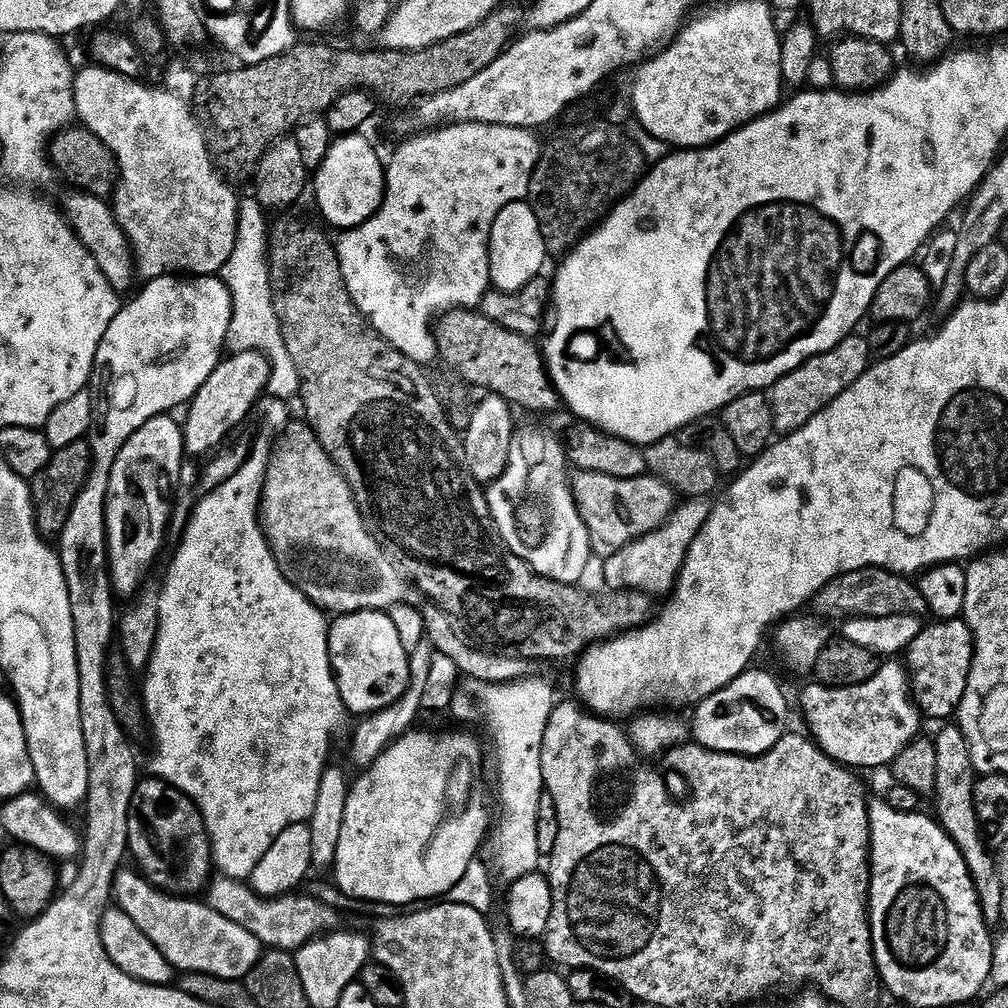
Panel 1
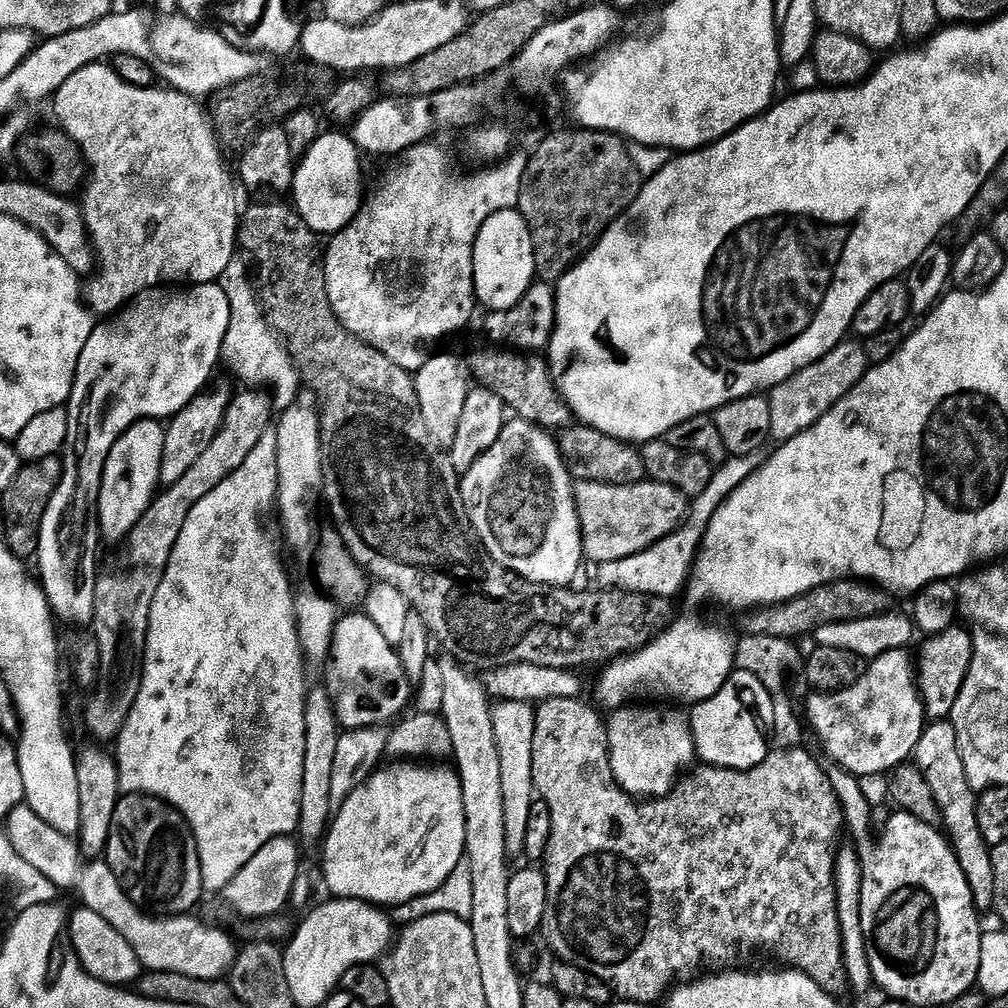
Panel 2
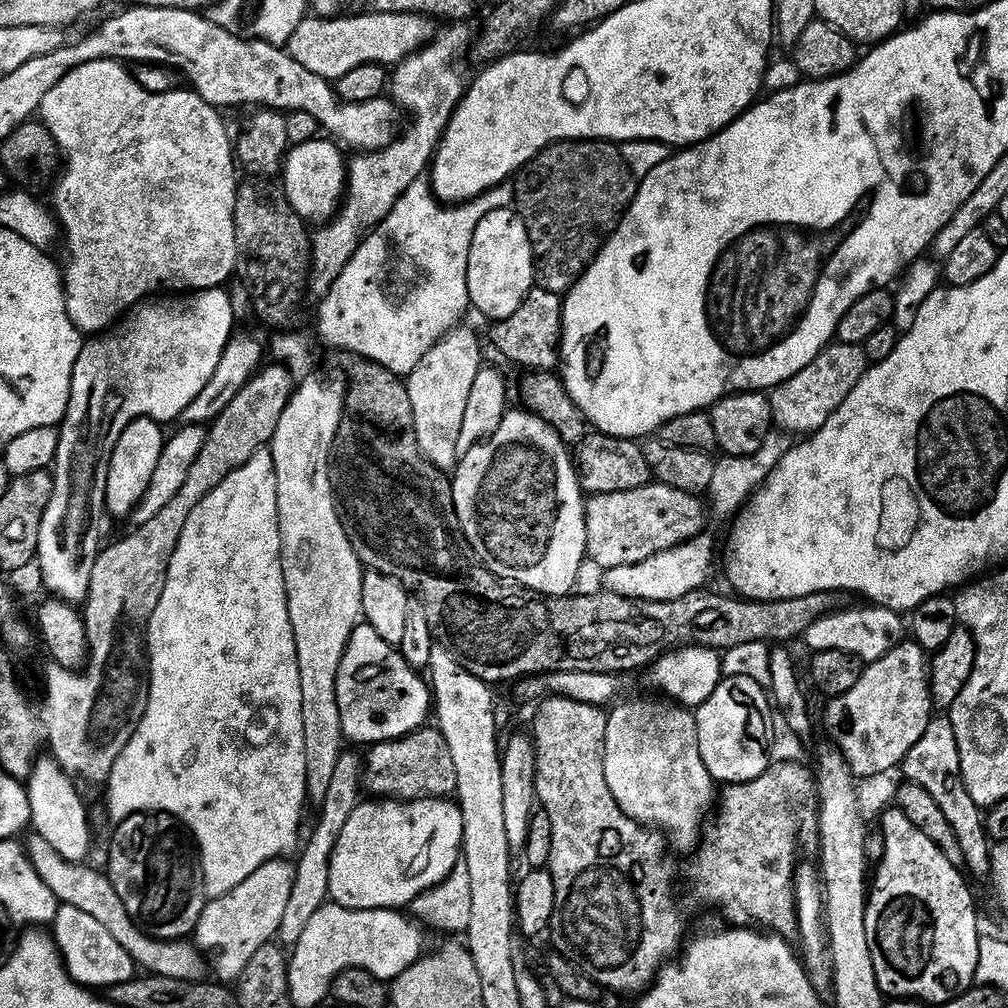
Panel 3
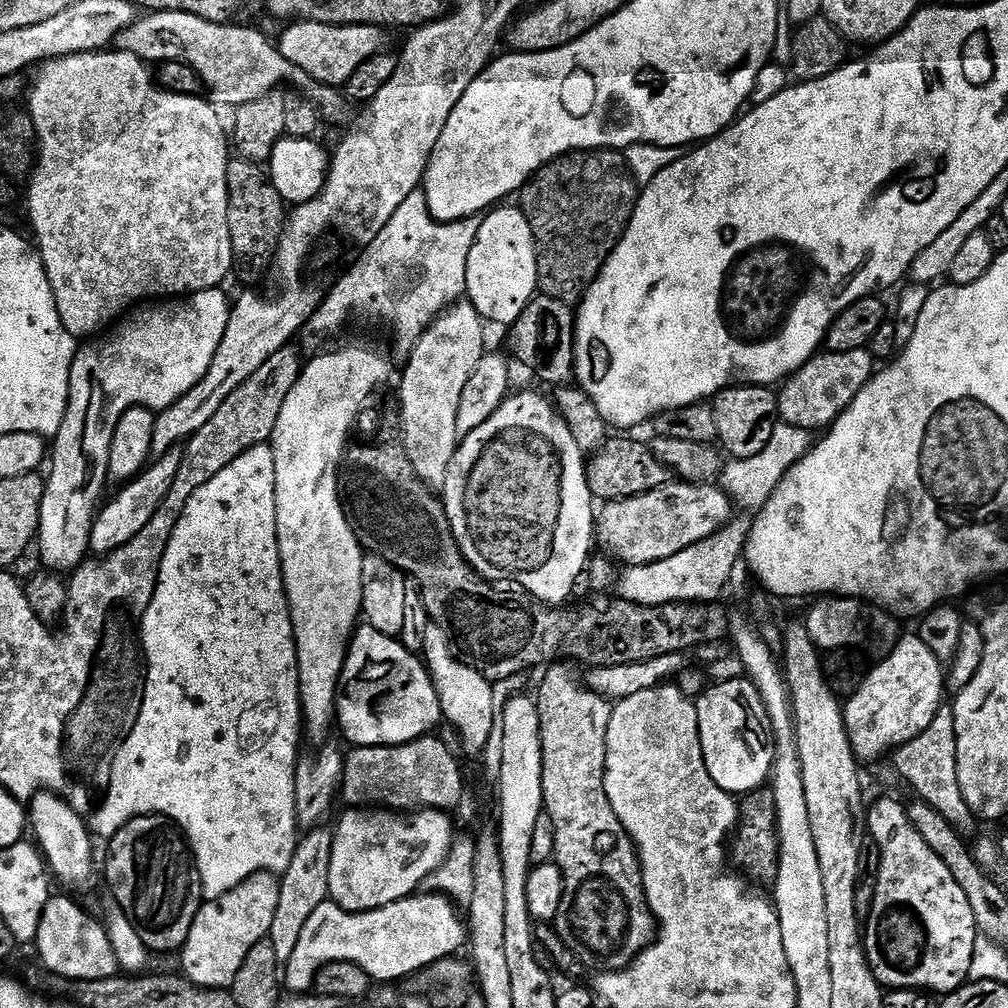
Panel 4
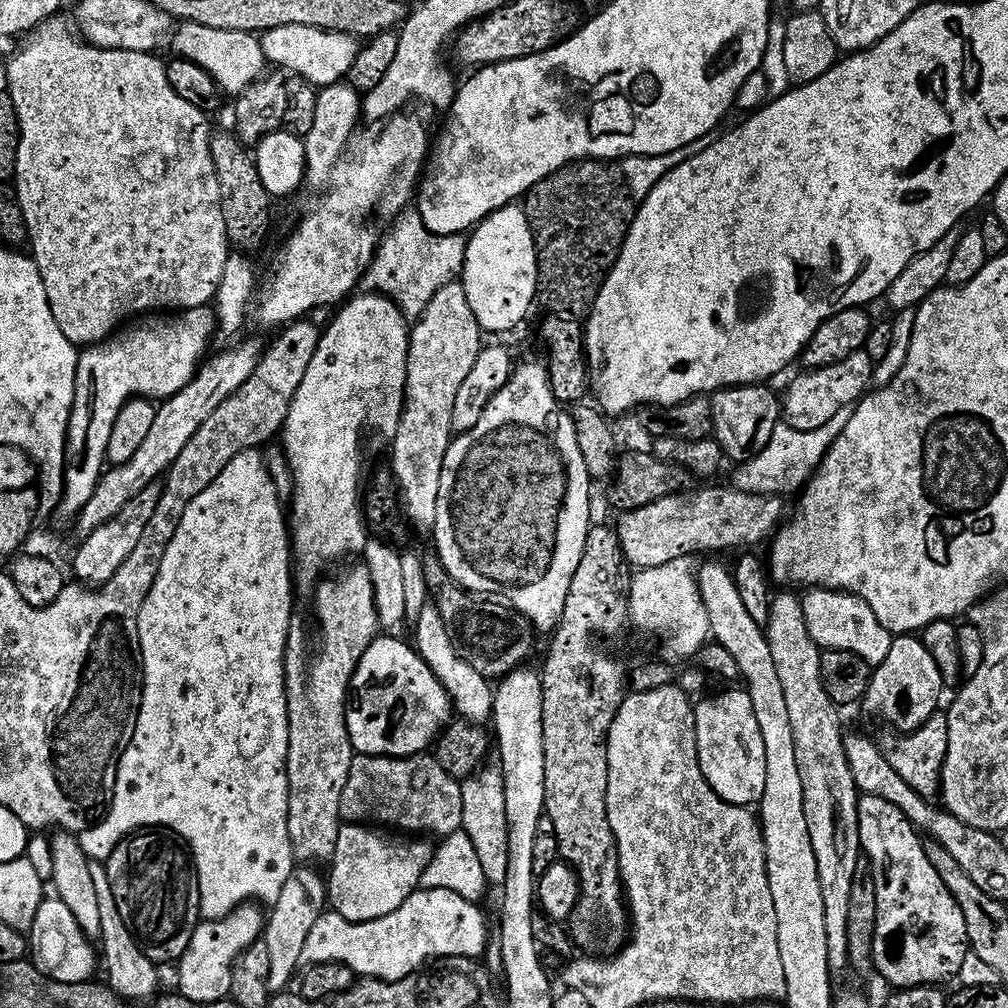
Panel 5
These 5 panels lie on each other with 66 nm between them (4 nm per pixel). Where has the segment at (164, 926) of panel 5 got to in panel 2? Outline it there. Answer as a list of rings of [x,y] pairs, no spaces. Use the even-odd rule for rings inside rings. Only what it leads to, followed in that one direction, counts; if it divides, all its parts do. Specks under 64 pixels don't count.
[[[139,794],[129,795],[116,805],[107,840],[106,863],[111,868],[111,875],[119,879],[132,900],[149,913],[159,914],[161,917],[187,916],[200,899],[205,899],[200,851],[192,828],[184,820],[183,814],[175,808],[156,805],[151,799]]]

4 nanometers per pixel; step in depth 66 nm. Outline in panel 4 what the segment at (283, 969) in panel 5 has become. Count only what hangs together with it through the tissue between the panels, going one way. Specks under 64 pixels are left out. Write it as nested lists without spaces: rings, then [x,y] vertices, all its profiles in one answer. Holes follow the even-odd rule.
[[[312,830],[308,836],[296,845],[296,853],[287,871],[280,880],[280,901],[278,914],[274,914],[274,926],[270,926],[268,939],[271,940],[278,958],[287,962],[294,954],[298,940],[302,938],[302,930],[306,930],[306,922],[318,906],[322,906],[328,899],[328,883],[330,882],[330,858],[332,857],[331,831]]]

